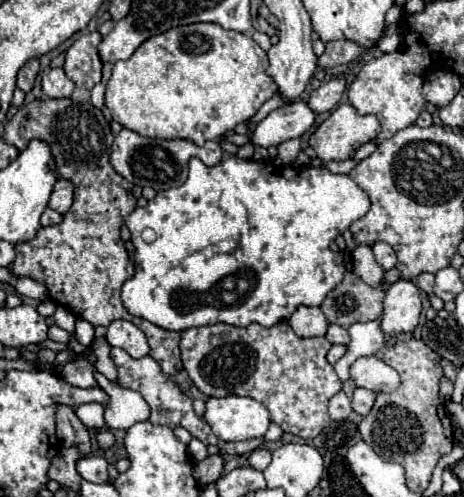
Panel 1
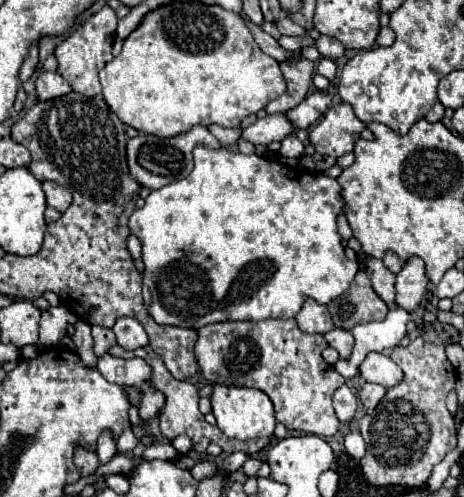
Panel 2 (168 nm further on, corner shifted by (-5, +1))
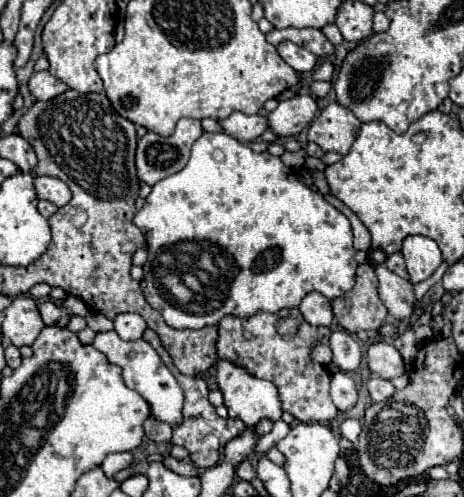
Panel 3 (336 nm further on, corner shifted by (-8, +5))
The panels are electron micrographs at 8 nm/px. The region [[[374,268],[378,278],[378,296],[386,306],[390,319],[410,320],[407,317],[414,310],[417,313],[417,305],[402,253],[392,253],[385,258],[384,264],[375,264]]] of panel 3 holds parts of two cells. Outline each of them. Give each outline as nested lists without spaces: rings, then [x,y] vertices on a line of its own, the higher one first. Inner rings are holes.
[[[401,252],[392,253],[392,255],[387,256],[385,258],[385,265],[390,271],[396,273],[399,277],[409,278],[404,256]]]
[[[384,264],[374,265],[378,278],[378,296],[384,303],[390,319],[399,318],[410,320],[417,305],[414,302],[413,286],[409,278],[402,278],[390,271]]]

